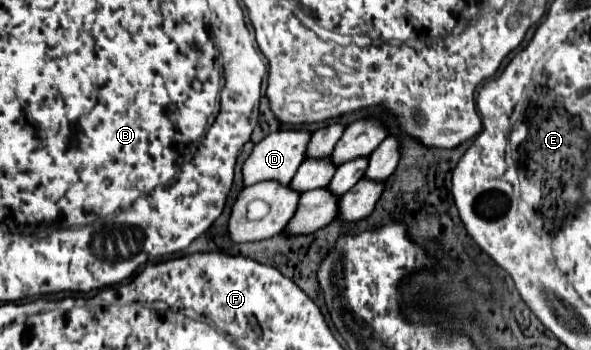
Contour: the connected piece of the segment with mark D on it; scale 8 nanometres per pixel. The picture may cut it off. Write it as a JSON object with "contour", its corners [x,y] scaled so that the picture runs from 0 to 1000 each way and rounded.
{"contour":[[[470,369],[447,391],[409,471],[413,534],[440,517],[470,517],[474,529],[487,529],[487,517],[494,517],[501,483],[514,460],[514,414],[521,414],[521,391],[525,380],[514,369]]]}

